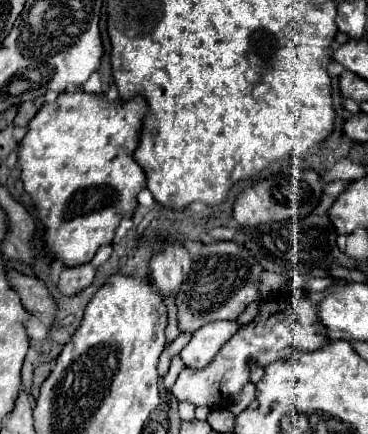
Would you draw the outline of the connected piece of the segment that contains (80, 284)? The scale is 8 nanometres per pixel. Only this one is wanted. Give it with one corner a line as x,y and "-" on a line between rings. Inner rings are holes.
93,263
75,265
75,267
63,267
61,277
59,277
59,289
65,295
73,295
73,293
85,289
87,285
91,285
93,277
95,277

